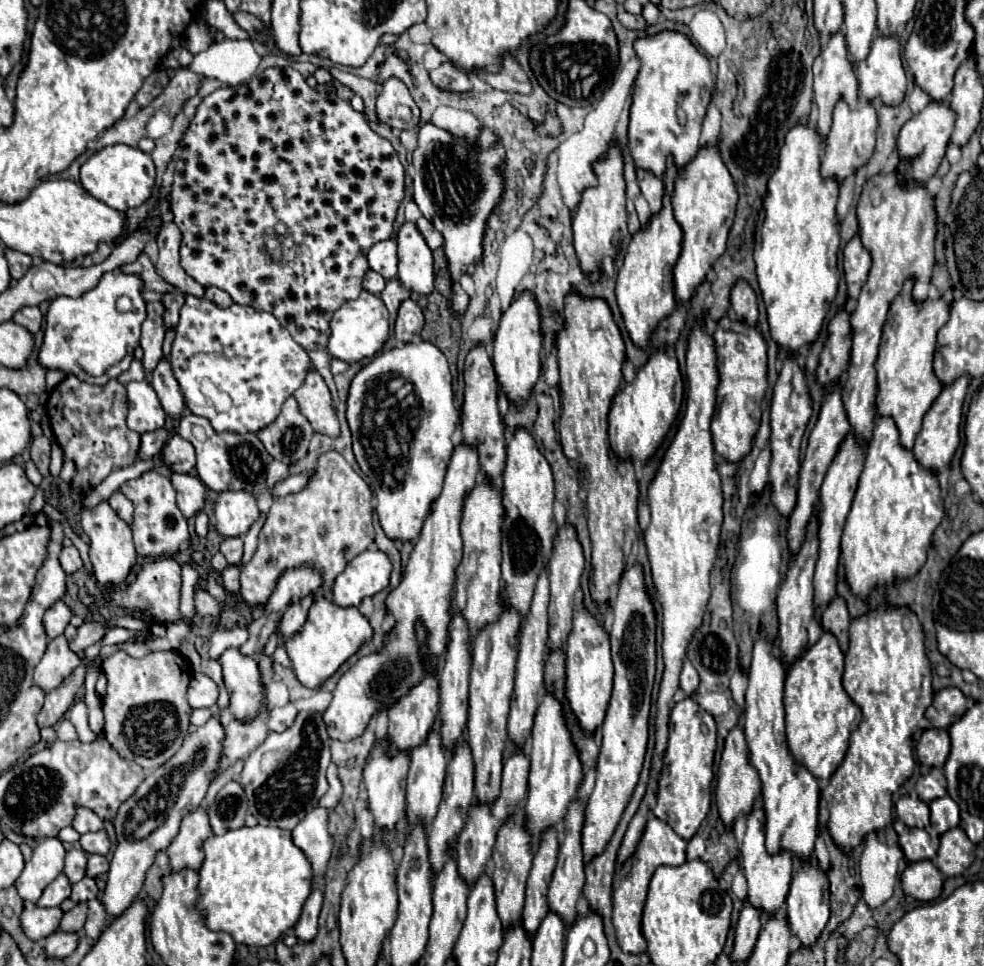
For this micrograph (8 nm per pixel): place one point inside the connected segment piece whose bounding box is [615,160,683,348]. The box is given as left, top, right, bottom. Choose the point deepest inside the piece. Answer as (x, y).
(644, 290)

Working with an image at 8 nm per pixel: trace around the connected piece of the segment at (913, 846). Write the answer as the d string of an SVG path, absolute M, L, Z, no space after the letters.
M907 828L899 836L899 844L909 862L933 860L933 856L935 856L935 850L931 848L931 842L929 842L929 834L921 828Z

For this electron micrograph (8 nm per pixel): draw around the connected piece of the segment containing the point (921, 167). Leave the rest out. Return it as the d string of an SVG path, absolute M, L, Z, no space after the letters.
M931 100L925 110L921 110L917 116L913 116L913 118L901 128L897 146L899 146L899 156L905 158L905 160L899 164L899 170L903 172L903 176L905 176L907 180L925 184L925 182L937 172L937 168L939 168L939 164L941 164L943 156L945 156L949 138L951 138L951 134L953 134L955 118L957 118L957 114L951 110L951 106L949 106L947 102Z

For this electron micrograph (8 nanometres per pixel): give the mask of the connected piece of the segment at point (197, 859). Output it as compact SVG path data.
M203 808L191 812L183 818L177 838L165 850L173 870L199 870L203 864L203 842L213 836L207 812Z

